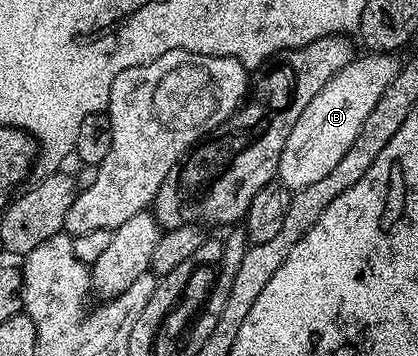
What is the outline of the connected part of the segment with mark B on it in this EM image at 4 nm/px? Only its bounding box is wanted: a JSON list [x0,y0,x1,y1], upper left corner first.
[277,53,402,191]

